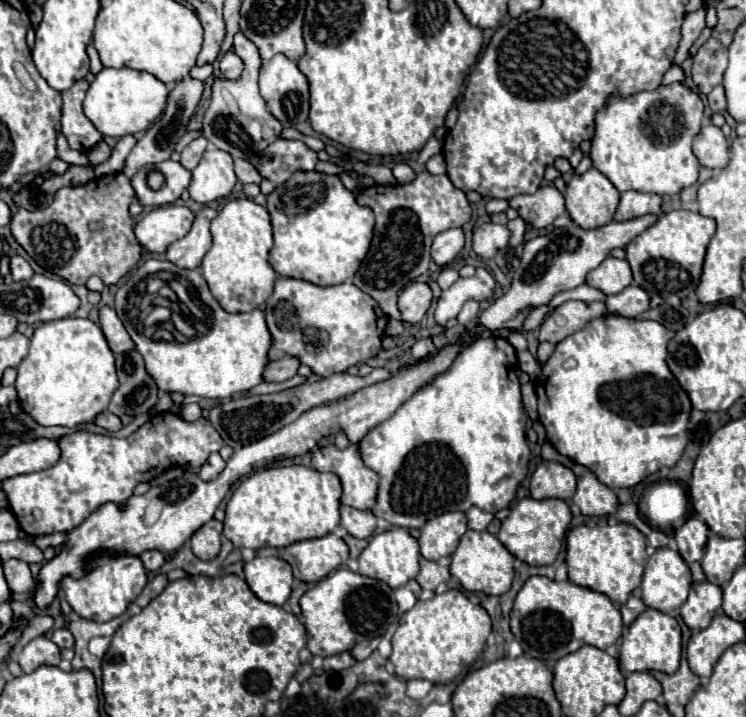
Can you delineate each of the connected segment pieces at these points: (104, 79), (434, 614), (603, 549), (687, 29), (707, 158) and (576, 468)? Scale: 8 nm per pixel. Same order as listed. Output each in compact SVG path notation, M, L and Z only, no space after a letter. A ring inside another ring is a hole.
M103 68L87 90L83 112L103 136L123 138L147 130L147 126L165 110L165 104L167 88L149 72L139 72L133 68Z
M447 590L443 594L435 594L431 600L419 600L401 616L391 640L393 652L389 660L395 666L395 674L403 680L423 678L433 684L445 684L475 662L483 652L489 634L491 618L485 608L473 604L459 590Z
M631 524L577 526L567 534L567 568L573 584L607 594L613 604L625 604L627 596L641 584L647 560L647 538Z
M697 10L695 14L687 14L687 18L683 22L683 38L679 42L679 48L677 48L677 54L673 60L677 66L681 66L683 60L689 56L689 50L695 44L697 36L701 34L703 28L705 28L705 10Z
M705 124L693 140L693 154L705 168L721 170L729 164L729 144L717 126Z
M549 442L543 446L541 456L547 460L561 462L575 472L577 489L573 496L573 502L579 506L583 516L609 516L609 514L617 512L619 502L617 502L615 492L611 488L607 488L605 484L601 484L585 466L575 464L573 460L561 456Z

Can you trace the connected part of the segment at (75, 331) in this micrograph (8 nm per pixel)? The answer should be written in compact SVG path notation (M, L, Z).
M63 318L63 320L51 320L37 326L31 338L29 354L17 366L15 388L19 392L21 408L41 426L75 428L79 424L93 422L93 418L107 408L113 392L117 390L115 358L113 352L107 348L107 340L101 328L87 318Z

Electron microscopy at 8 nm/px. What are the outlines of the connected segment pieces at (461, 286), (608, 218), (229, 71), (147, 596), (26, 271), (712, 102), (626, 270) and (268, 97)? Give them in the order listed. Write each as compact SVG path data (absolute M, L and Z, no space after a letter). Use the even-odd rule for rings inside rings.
M477 268L475 276L471 278L459 278L449 290L441 292L435 308L435 322L439 326L447 324L447 320L457 318L461 306L469 298L483 302L493 294L493 288L495 288L495 278L485 268Z
M589 168L581 176L575 174L567 184L565 202L571 220L585 230L593 230L613 222L619 190L599 170Z
M225 52L223 58L221 58L221 72L225 78L239 78L241 76L241 70L243 70L243 60L235 54L235 52Z
M157 574L157 576L153 576L153 580L149 580L149 584L143 588L143 592L139 594L139 598L135 600L141 608L145 608L153 598L157 598L163 590L165 590L165 586L169 584L169 580L167 580L167 574Z
M13 256L11 258L11 276L15 282L19 280L29 280L33 276L33 268L29 266L29 262L21 256Z
M715 86L711 90L711 94L707 96L707 102L709 102L709 108L713 112L723 112L725 110L725 92L723 92L723 86Z
M613 256L605 258L595 270L587 274L587 284L601 290L605 296L619 294L633 282L631 268L627 260L617 260Z
M283 54L273 56L271 60L265 60L259 74L259 90L267 104L267 110L285 126L295 128L297 124L303 124L309 114L309 84L307 78L301 74L297 64L289 60Z

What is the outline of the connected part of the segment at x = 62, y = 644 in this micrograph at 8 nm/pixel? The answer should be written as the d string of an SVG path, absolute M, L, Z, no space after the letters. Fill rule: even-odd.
M67 628L55 630L51 640L53 640L59 648L73 648L73 646L75 646L75 638L73 638L73 634L71 634Z

